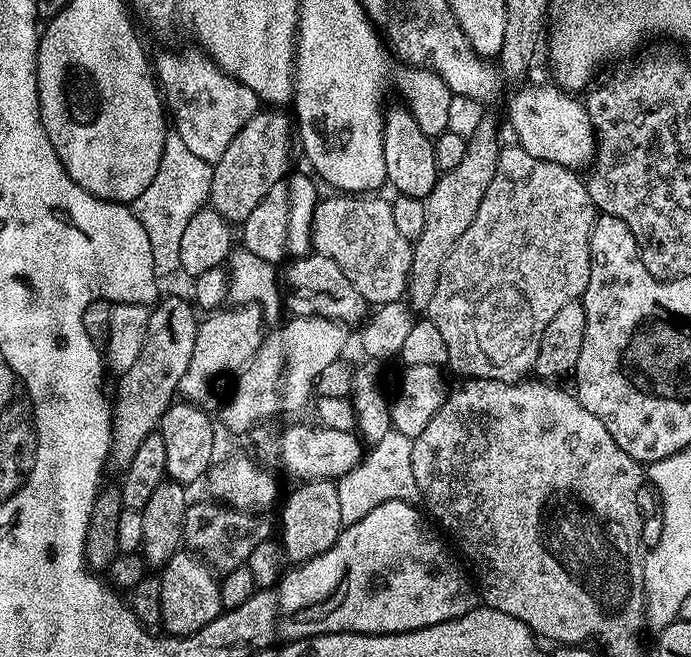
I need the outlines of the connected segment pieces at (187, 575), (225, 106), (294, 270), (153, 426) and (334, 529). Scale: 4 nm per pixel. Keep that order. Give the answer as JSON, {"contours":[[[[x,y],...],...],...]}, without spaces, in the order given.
{"contours":[[[[191,550],[175,552],[159,573],[162,586],[162,628],[177,638],[195,637],[202,626],[214,622],[221,614],[220,581],[211,568]]],[[[191,46],[185,52],[160,52],[154,56],[154,75],[162,89],[163,99],[166,101],[167,111],[170,113],[171,127],[182,138],[186,150],[190,150],[197,158],[215,162],[226,154],[226,146],[234,142],[234,134],[254,118],[254,114],[261,111],[262,101],[259,96],[242,82],[238,82],[230,74],[226,74],[212,60],[203,55],[201,49]]],[[[307,254],[289,259],[282,268],[282,284],[285,289],[288,287],[292,291],[286,296],[286,308],[289,308],[292,316],[321,316],[345,326],[353,326],[356,323],[359,325],[369,315],[368,301],[358,294],[358,290],[354,290],[354,285],[346,274],[342,274],[338,262],[330,262],[330,258],[325,256]]],[[[166,296],[149,311],[146,342],[142,342],[142,350],[134,361],[134,366],[119,373],[116,400],[114,396],[111,401],[112,445],[108,450],[107,463],[116,464],[117,473],[120,474],[128,469],[138,446],[142,446],[142,441],[159,429],[162,414],[166,414],[168,407],[177,399],[182,374],[186,374],[186,366],[190,366],[190,357],[194,354],[198,327],[197,309],[191,299]]],[[[305,480],[295,487],[280,512],[280,520],[278,516],[278,539],[284,546],[285,557],[293,565],[299,566],[304,561],[330,550],[344,524],[338,503],[338,490],[333,481]]]]}

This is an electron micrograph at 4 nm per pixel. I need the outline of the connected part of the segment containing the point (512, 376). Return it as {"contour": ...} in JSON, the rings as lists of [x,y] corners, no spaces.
{"contour":[[[518,146],[501,147],[498,158],[498,170],[494,174],[494,182],[486,190],[482,198],[482,206],[478,206],[478,214],[474,214],[474,222],[470,222],[466,234],[458,238],[454,250],[442,262],[442,270],[438,274],[438,286],[434,289],[434,298],[430,298],[430,306],[426,309],[427,315],[438,326],[442,339],[446,342],[448,351],[449,369],[461,372],[461,377],[475,378],[478,380],[510,380],[519,382],[535,369],[538,358],[538,346],[542,342],[542,330],[550,326],[550,318],[566,306],[566,302],[580,300],[584,295],[586,286],[590,282],[590,234],[598,215],[596,203],[590,198],[588,185],[583,179],[580,180],[575,171],[566,166],[558,166],[558,162],[542,162],[542,158],[534,158],[534,154],[526,154]]]}

